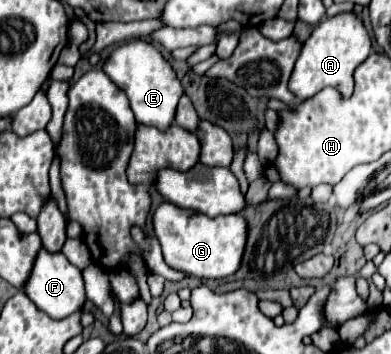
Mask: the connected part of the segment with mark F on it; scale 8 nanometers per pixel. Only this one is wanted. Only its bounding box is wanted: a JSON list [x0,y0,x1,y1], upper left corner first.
[23,250,87,320]

